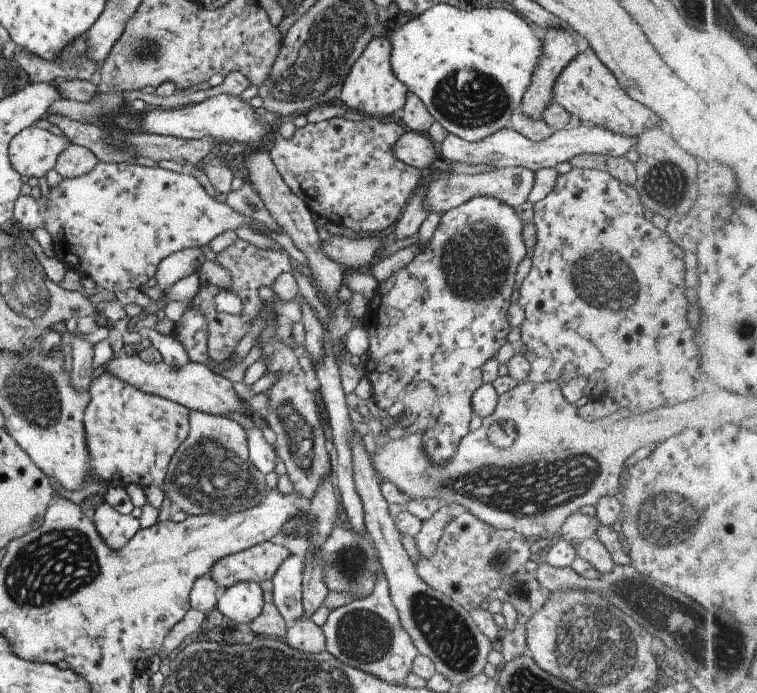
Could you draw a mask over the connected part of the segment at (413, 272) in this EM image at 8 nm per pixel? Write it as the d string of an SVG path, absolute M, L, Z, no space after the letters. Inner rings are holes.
M471 196L467 202L441 215L431 238L421 251L401 270L378 284L375 294L366 304L361 317L361 325L368 336L364 376L369 381L377 407L388 410L397 394L409 382L427 382L433 392L437 390L427 426L421 432L421 446L431 464L445 464L455 454L461 438L469 432L467 426L472 413L470 398L483 383L481 367L505 344L505 336L512 328L505 314L513 292L515 269L526 254L522 230L523 222L511 206L491 196Z

